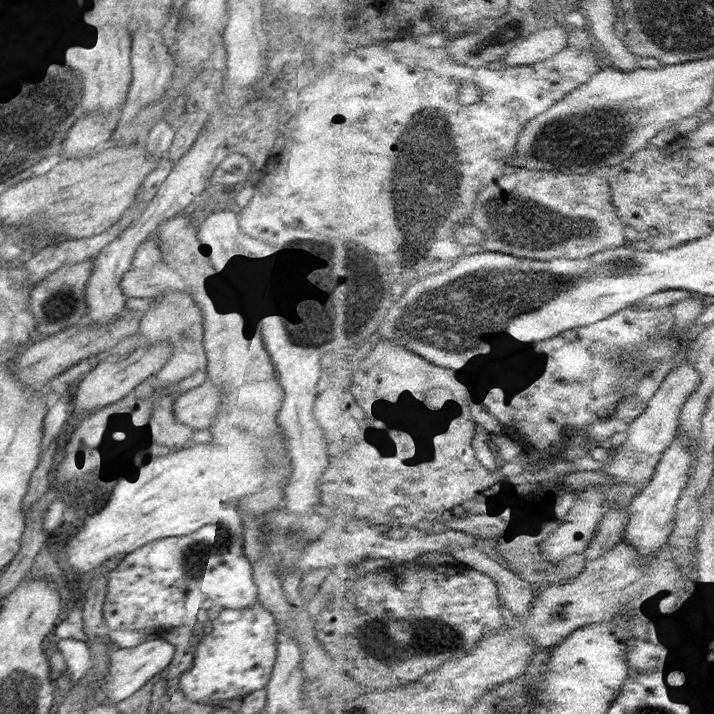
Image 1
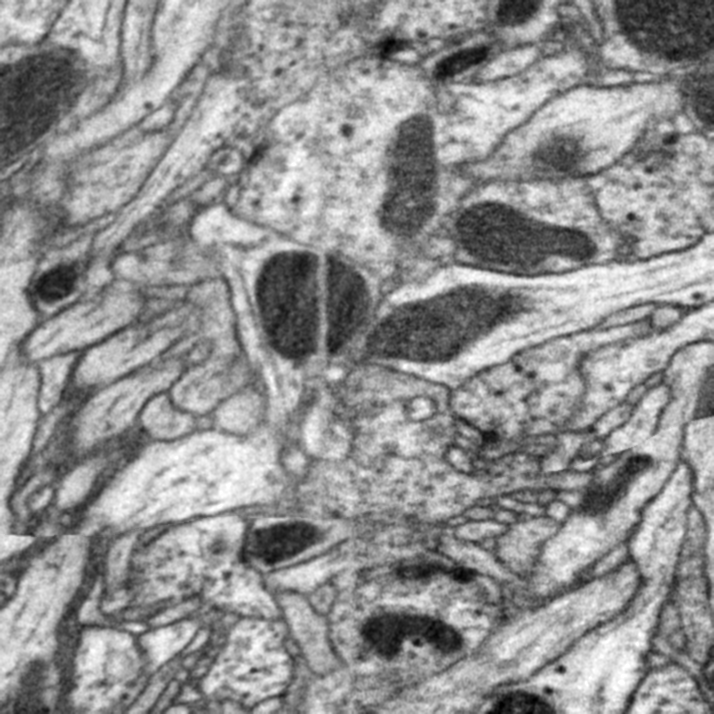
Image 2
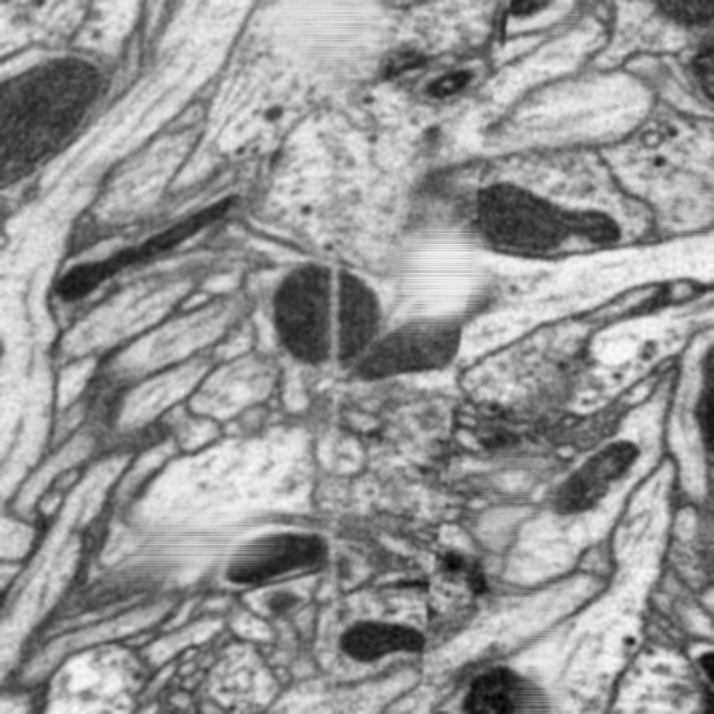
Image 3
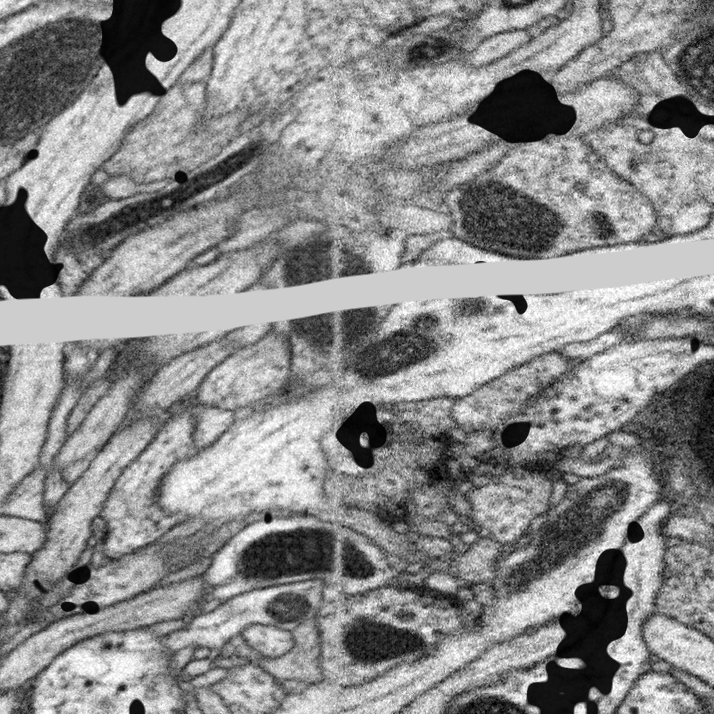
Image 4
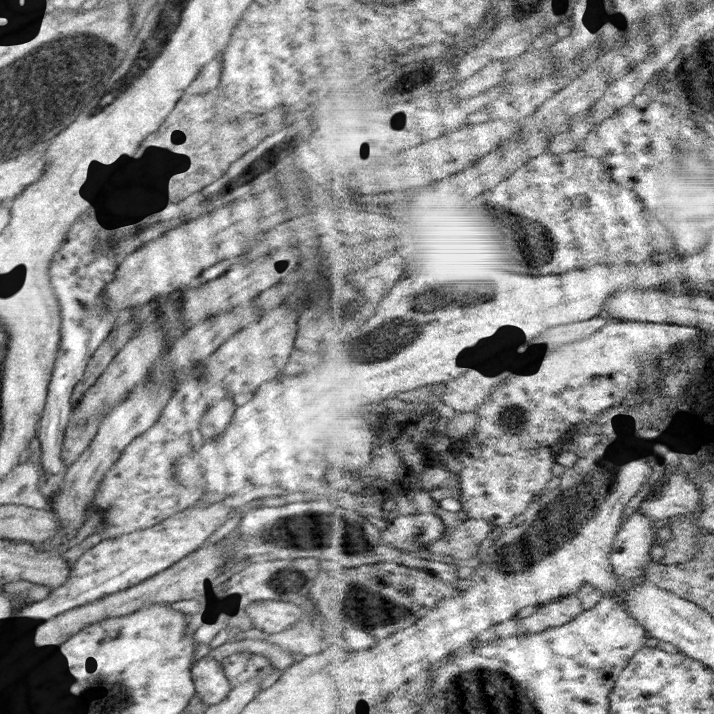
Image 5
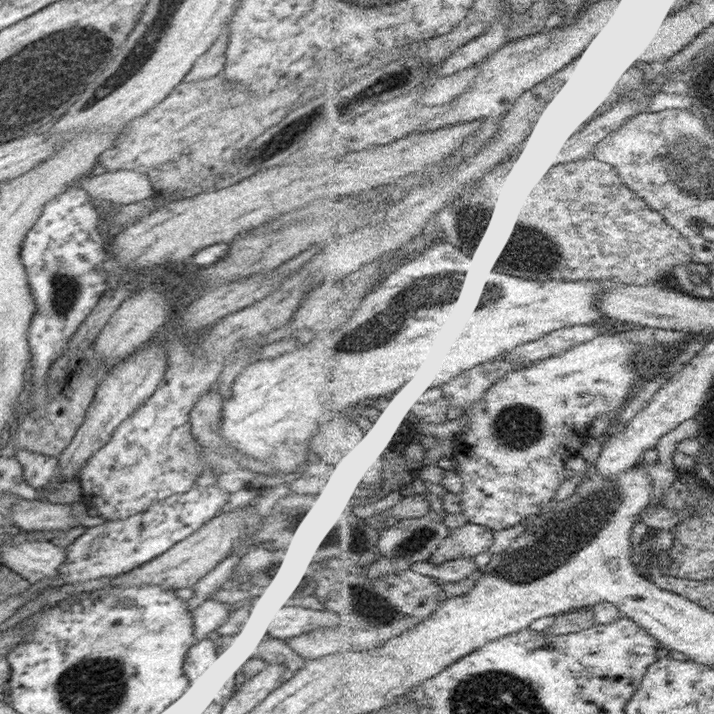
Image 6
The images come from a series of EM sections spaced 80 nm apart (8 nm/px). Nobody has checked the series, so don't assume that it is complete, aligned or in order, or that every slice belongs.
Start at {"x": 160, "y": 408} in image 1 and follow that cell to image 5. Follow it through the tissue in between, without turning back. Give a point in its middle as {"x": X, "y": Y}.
{"x": 216, "y": 420}

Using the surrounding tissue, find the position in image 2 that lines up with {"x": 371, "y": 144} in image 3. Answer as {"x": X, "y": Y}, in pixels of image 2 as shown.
{"x": 359, "y": 131}

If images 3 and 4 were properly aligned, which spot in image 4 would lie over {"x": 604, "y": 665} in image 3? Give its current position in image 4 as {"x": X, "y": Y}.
{"x": 603, "y": 702}

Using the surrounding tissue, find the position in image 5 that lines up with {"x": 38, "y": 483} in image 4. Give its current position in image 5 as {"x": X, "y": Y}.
{"x": 37, "y": 467}

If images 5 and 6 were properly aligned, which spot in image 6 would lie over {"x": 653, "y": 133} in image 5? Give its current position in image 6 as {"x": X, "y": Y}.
{"x": 669, "y": 144}

